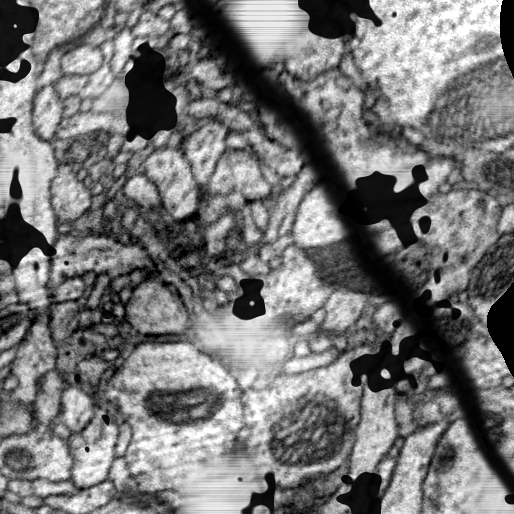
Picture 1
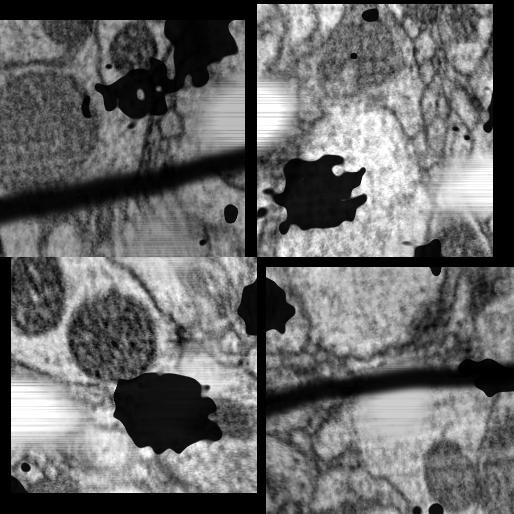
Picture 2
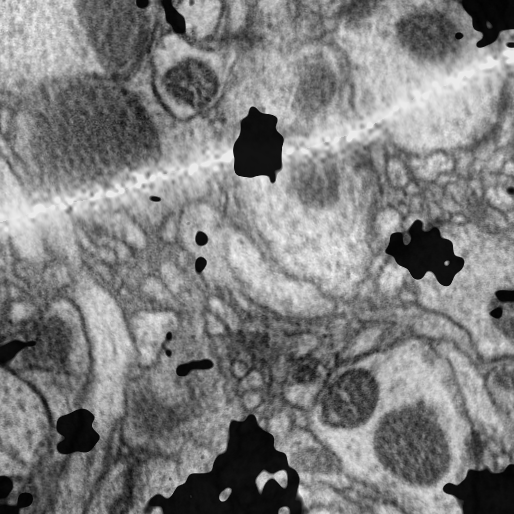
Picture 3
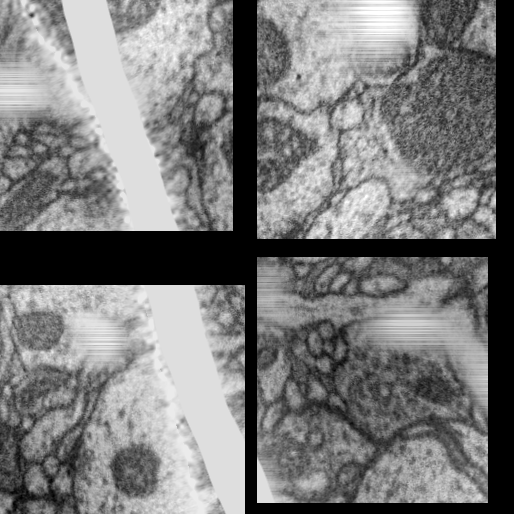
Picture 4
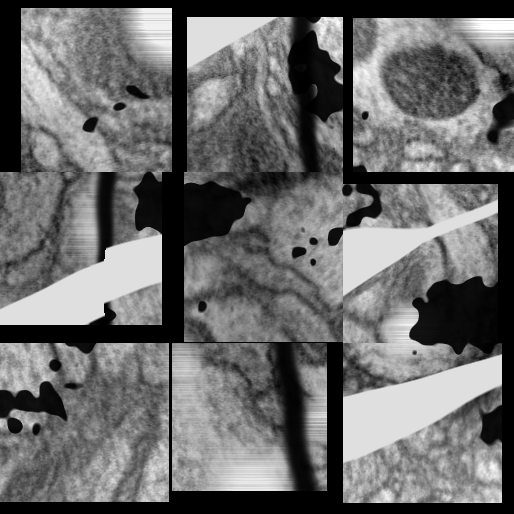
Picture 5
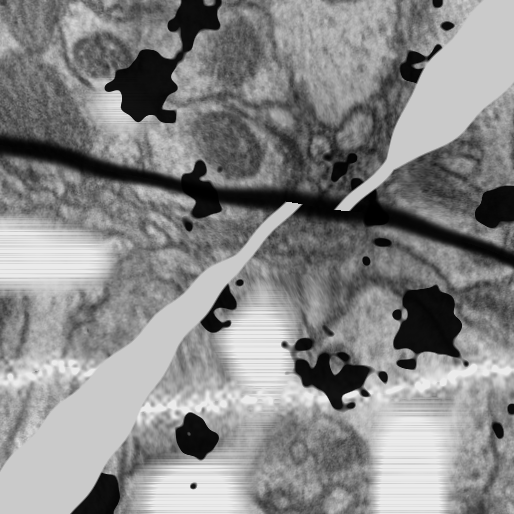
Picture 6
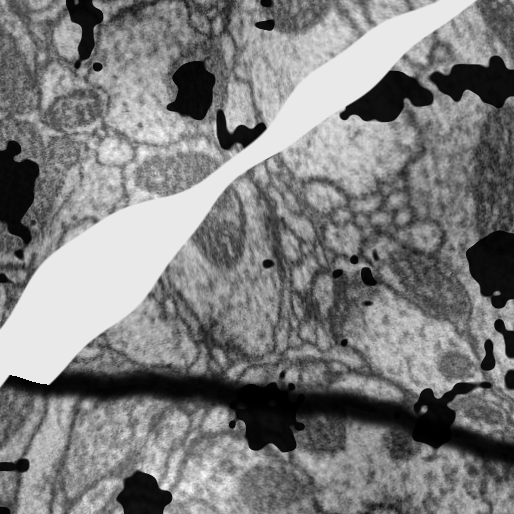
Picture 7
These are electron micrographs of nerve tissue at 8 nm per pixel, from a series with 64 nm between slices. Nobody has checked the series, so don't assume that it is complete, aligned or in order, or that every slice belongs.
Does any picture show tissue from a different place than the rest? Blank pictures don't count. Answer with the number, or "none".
1

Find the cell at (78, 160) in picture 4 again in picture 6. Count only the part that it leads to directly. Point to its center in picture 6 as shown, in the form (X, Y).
(371, 164)

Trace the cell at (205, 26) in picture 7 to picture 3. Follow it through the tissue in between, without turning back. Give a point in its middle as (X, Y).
(304, 28)

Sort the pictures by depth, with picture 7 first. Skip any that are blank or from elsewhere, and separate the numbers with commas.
7, 4, 6, 3, 5, 2

